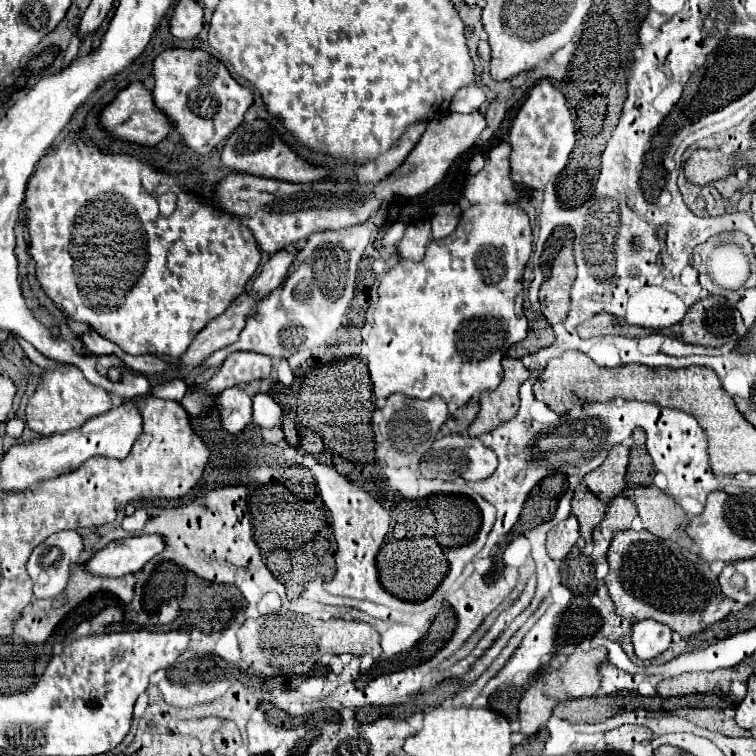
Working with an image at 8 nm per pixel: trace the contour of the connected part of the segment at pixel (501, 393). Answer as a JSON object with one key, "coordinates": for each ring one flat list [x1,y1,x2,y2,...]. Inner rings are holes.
{"coordinates":[[508,356,502,360,502,366,504,378,498,388,480,394,480,412,468,428,470,436,492,432,496,426,510,420,518,410,518,388,530,376,530,372,520,360]]}

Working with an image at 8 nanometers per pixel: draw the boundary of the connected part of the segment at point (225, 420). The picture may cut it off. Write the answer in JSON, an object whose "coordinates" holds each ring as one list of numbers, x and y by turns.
{"coordinates":[[238,386,228,388,218,396,218,410,222,426,230,434,238,434,252,420,252,398]]}

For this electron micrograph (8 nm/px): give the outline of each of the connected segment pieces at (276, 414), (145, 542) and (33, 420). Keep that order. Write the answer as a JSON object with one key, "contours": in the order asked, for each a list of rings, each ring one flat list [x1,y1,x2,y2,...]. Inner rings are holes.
{"contours":[[[256,394,254,396,254,422,262,428,280,426,282,422,282,408,270,394]],[[156,534,130,536,110,542,84,562,84,570,98,578,118,578,142,570,142,566,164,550,164,540]],[[56,368,48,370,46,376,40,378,40,384,26,406,26,426,42,436,54,432,68,432,80,428,92,416,104,414,112,408,110,396,104,388,90,384,78,368]]]}

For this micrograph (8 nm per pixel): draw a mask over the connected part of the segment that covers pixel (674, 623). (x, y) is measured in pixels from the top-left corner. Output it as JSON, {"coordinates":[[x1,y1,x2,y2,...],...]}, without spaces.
{"coordinates":[[628,528,628,530,616,532,608,548,608,566,610,566,610,574,606,582,610,588,610,596,616,602,618,612,628,616,632,622,652,618,652,620,658,620,670,626,674,632,680,632,682,636,694,636,700,630,708,628,710,624,724,620,734,606,732,600,722,596,720,586,716,584,716,576,712,574,710,566,698,554,690,554,688,550,680,548,672,540,662,540,650,534,648,530,636,532]]}

